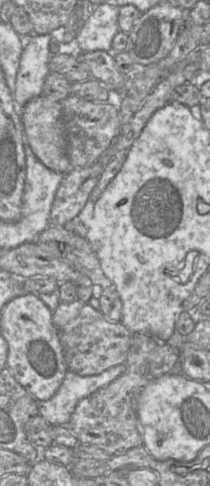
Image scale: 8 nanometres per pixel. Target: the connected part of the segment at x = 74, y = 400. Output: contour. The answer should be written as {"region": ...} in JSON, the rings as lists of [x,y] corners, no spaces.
{"region":[[[123,363],[91,376],[80,376],[67,370],[57,392],[48,400],[37,401],[38,415],[51,425],[68,425],[80,400],[110,384],[123,374],[125,369]]]}

